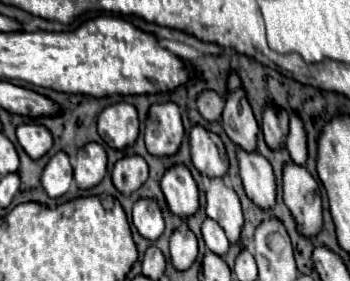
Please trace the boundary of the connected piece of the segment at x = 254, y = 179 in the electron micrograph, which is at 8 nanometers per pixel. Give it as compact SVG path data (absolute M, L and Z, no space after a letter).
M238 148L238 164L248 198L264 210L272 208L276 200L276 182L270 162L258 150L246 152Z

